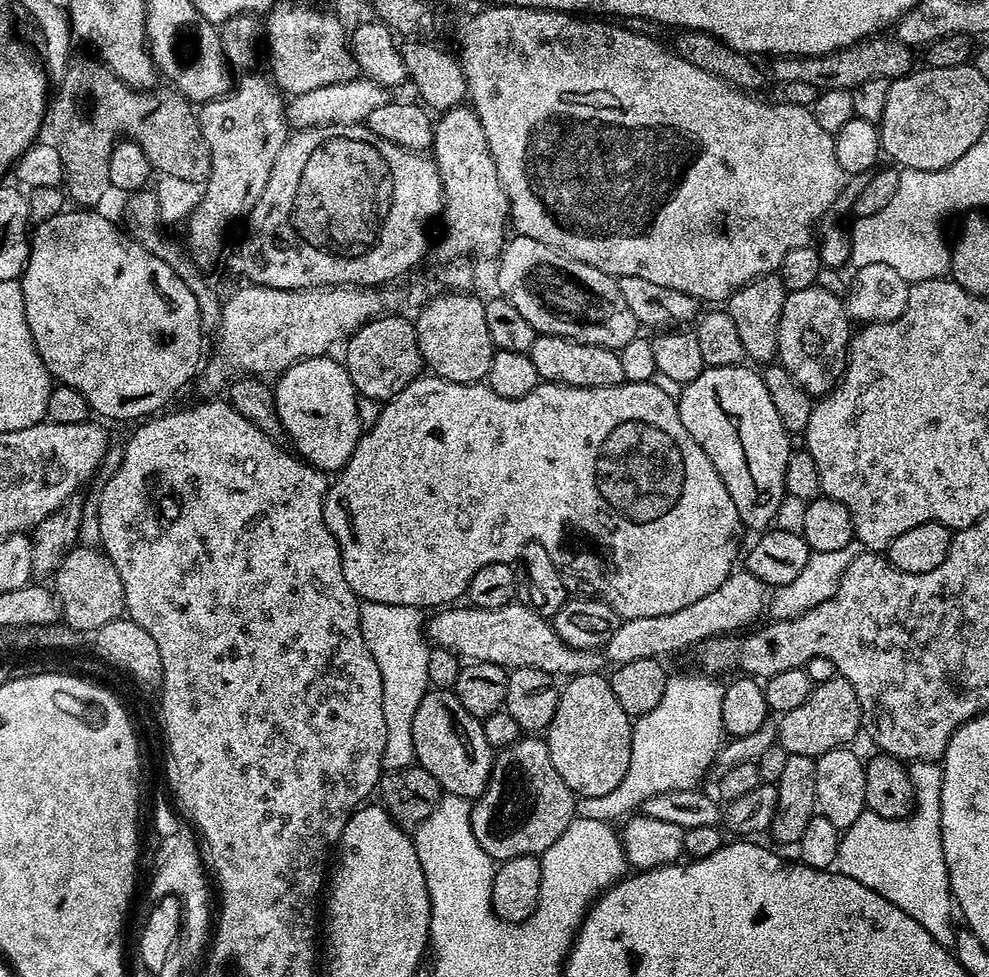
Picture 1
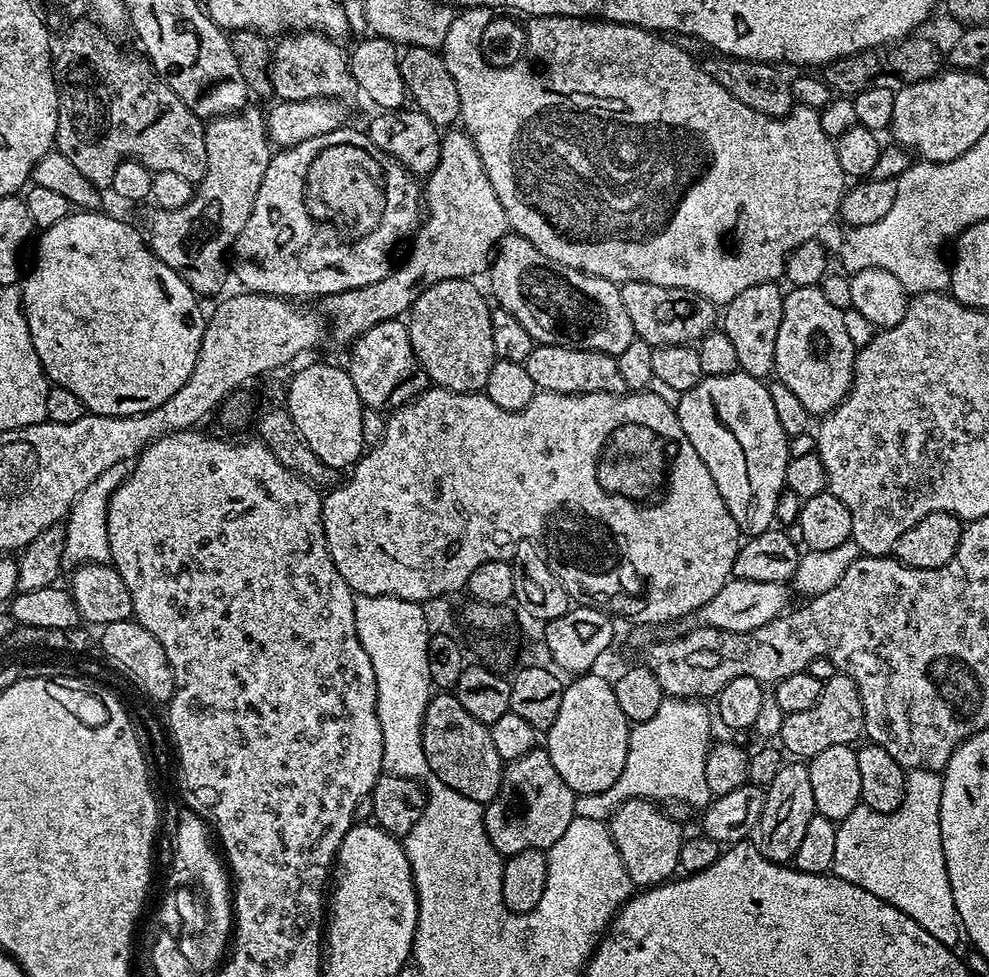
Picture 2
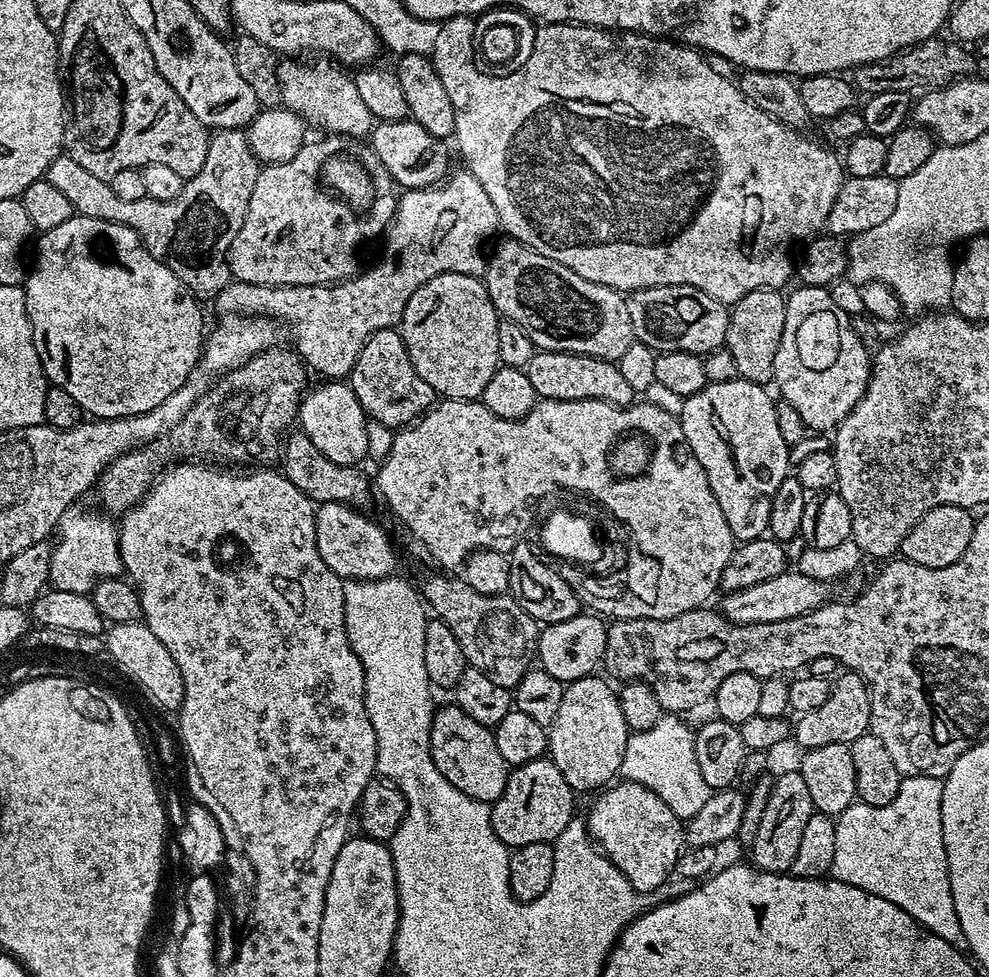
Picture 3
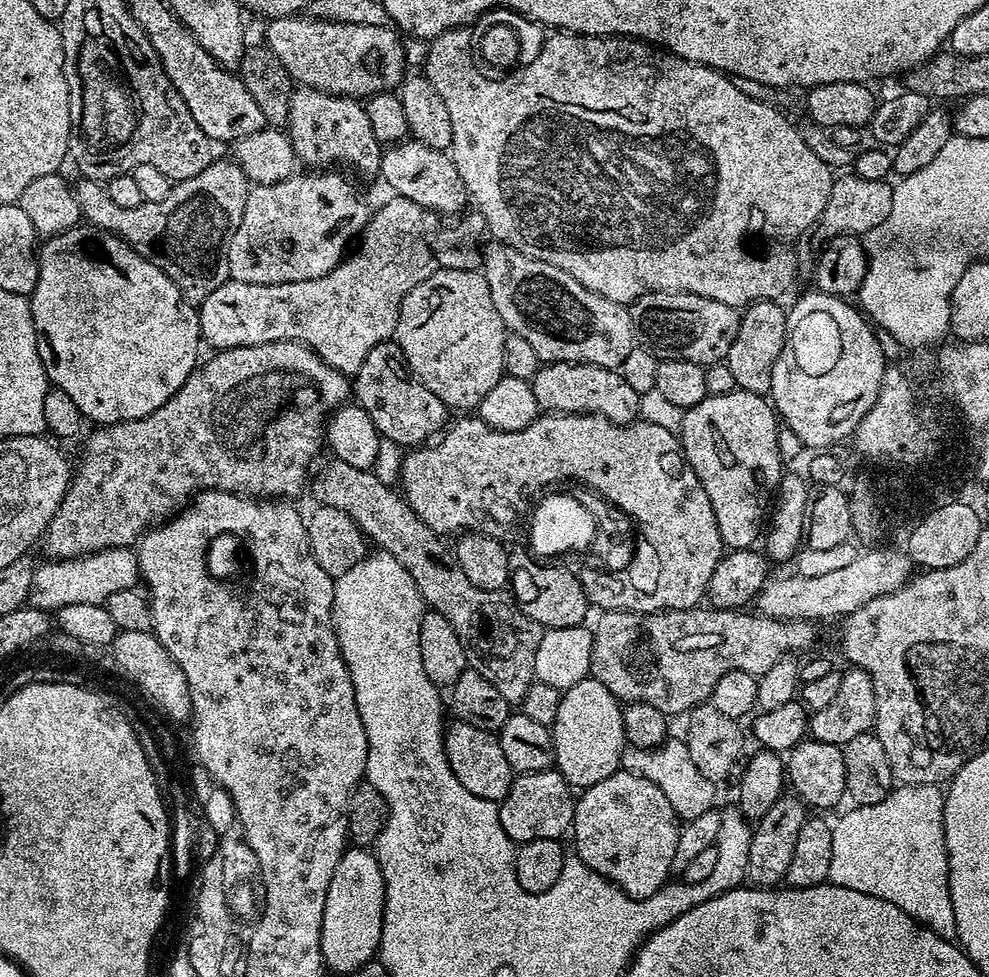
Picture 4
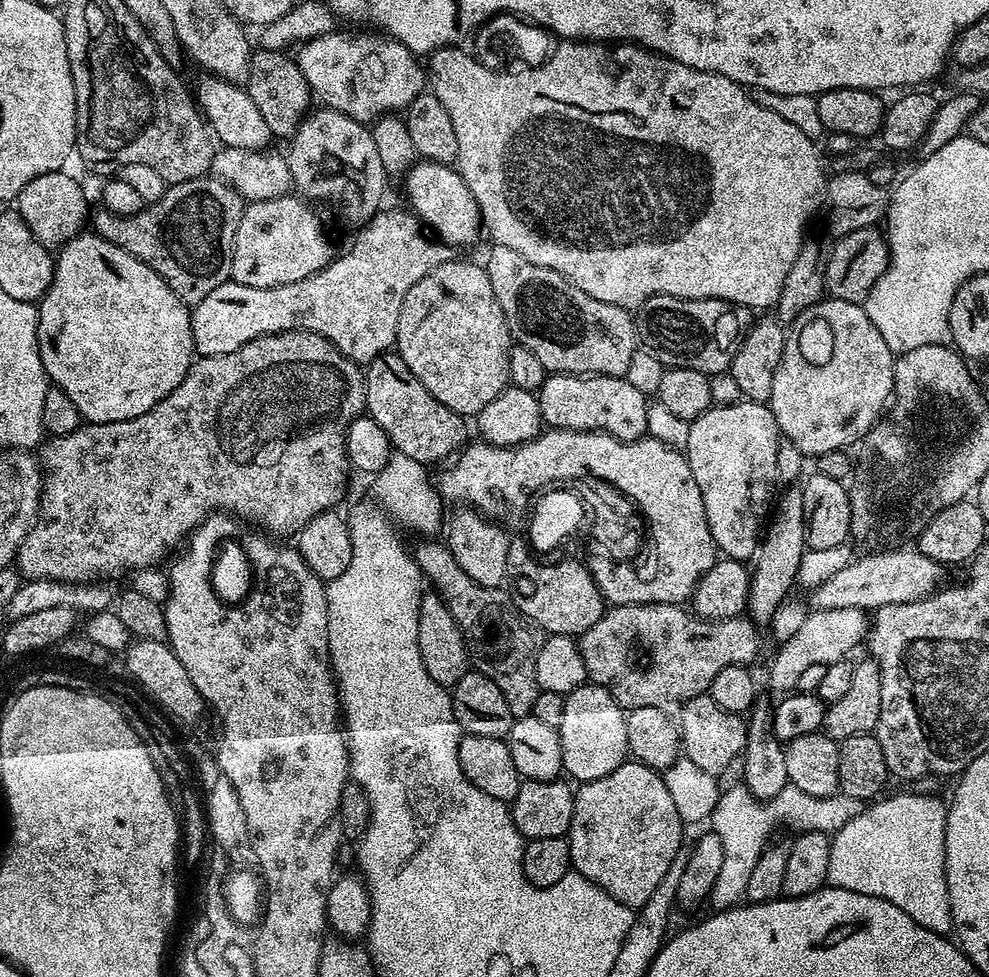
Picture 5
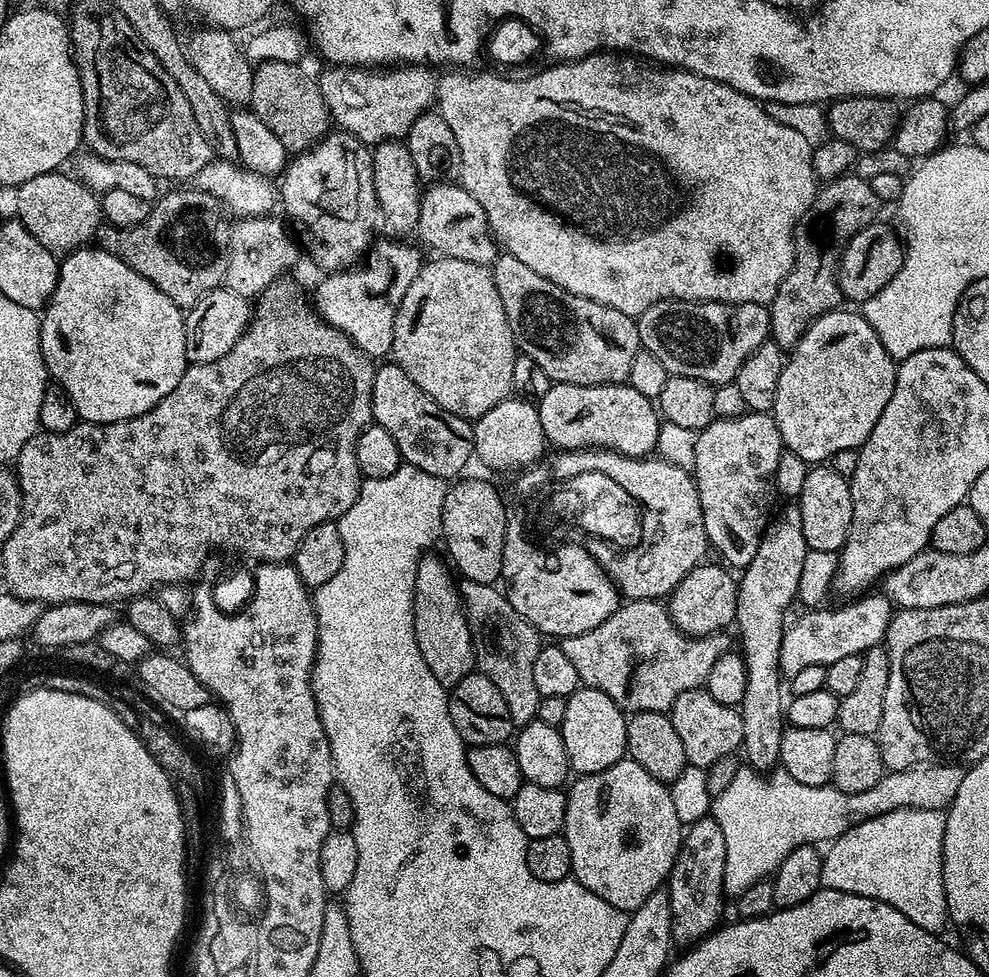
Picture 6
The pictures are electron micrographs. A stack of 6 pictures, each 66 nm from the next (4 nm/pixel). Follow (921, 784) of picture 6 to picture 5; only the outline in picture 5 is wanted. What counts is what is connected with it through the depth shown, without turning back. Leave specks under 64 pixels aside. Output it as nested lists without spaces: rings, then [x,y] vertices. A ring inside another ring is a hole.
[[[745,786],[725,787],[720,793],[710,817],[710,828],[724,839],[722,870],[714,882],[707,898],[709,905],[716,910],[737,907],[745,899],[746,886],[750,874],[758,863],[758,858],[772,839],[772,831],[779,824],[793,824],[797,833],[827,832],[835,834],[854,818],[862,807],[861,801],[843,794],[814,798],[802,790],[787,786],[772,800],[762,801]]]

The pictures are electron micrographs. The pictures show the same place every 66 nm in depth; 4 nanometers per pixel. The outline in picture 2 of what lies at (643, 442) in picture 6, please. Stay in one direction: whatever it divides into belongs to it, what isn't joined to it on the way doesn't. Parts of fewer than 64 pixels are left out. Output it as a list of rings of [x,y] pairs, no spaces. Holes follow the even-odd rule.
[[[536,344],[530,350],[530,358],[526,358],[523,364],[526,366],[526,374],[534,378],[537,389],[541,392],[557,392],[558,394],[605,392],[622,396],[629,391],[626,381],[618,370],[616,357],[605,352],[557,344]]]

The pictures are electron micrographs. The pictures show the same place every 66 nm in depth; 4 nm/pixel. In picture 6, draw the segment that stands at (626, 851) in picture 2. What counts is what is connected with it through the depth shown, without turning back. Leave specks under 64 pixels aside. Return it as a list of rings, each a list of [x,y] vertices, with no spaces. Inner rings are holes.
[[[625,758],[606,770],[573,779],[566,795],[568,801],[562,835],[570,846],[571,875],[586,886],[586,890],[610,902],[610,906],[626,914],[632,913],[650,894],[662,888],[680,853],[682,825],[674,811],[669,785],[658,782],[658,778],[650,778],[638,762]]]

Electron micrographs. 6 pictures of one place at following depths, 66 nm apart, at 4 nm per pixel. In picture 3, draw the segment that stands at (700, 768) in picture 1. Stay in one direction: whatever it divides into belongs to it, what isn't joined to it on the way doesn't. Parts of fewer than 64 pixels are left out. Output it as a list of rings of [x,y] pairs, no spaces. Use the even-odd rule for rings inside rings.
[[[665,714],[650,730],[632,732],[626,742],[626,754],[622,754],[620,776],[630,782],[638,782],[646,786],[681,821],[687,822],[710,799],[714,789],[706,786],[706,778],[702,778],[702,770],[698,770],[696,757],[696,738],[693,729],[683,724],[681,717],[676,714]]]

